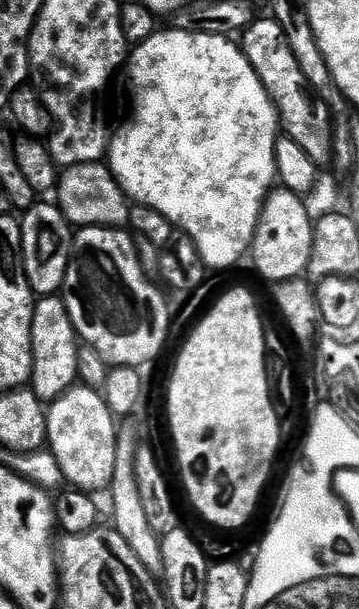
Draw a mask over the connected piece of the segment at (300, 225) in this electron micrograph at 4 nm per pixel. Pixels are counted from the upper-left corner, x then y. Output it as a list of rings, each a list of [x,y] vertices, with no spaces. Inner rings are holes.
[[[283,187],[273,188],[264,201],[256,228],[256,238],[252,241],[250,261],[256,264],[257,271],[268,283],[304,277],[308,272],[310,251],[314,243],[314,217],[313,214],[308,214],[304,201],[301,194]]]

